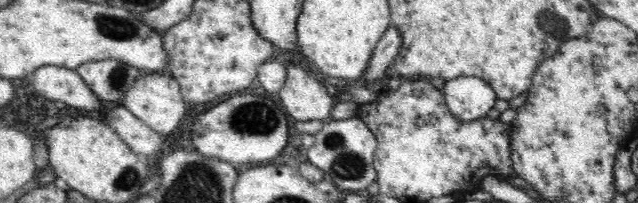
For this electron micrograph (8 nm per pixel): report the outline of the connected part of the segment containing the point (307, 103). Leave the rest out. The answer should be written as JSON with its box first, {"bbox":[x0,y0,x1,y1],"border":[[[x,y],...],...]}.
{"bbox":[278,64,333,122],"border":[[[289,64],[285,84],[278,93],[287,112],[299,122],[330,119],[333,98],[307,66]]]}

